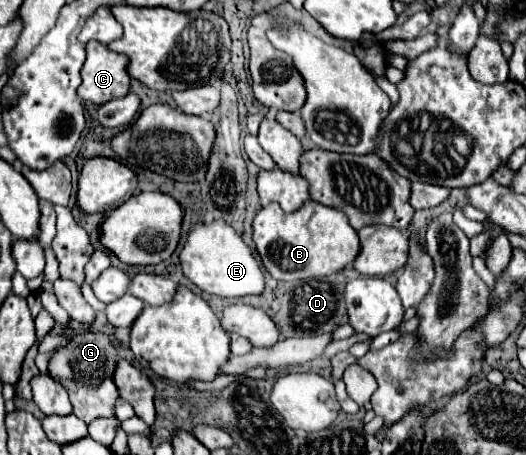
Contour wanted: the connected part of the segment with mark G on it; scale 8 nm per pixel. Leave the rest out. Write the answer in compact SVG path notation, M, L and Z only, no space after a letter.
M87 330L67 332L69 344L57 346L49 358L49 376L59 380L59 384L69 392L73 414L87 424L95 418L115 414L115 404L119 400L119 390L113 382L113 372L117 366L117 346L109 334Z

